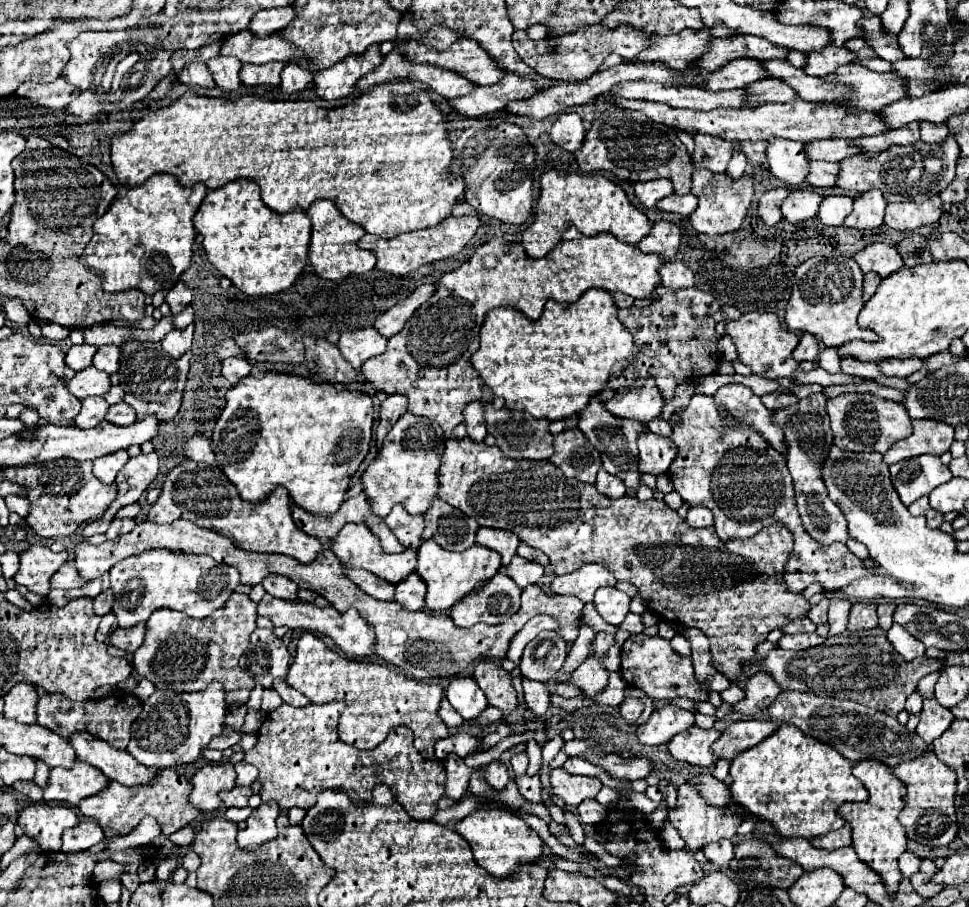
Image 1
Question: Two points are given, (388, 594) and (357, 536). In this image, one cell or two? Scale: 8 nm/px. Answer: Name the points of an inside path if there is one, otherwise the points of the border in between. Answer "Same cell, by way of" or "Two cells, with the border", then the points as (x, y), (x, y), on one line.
Two cells, with the border (343, 567), (346, 567), (350, 570), (370, 571), (373, 575), (376, 575), (381, 579), (386, 579), (389, 583), (396, 584)

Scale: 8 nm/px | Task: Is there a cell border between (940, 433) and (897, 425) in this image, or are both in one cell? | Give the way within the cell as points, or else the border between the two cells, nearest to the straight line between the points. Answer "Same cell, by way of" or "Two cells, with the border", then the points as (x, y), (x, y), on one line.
Two cells, with the border (884, 454), (887, 454), (887, 451), (890, 451), (890, 448), (896, 442), (909, 438), (909, 435), (913, 432), (912, 420)

